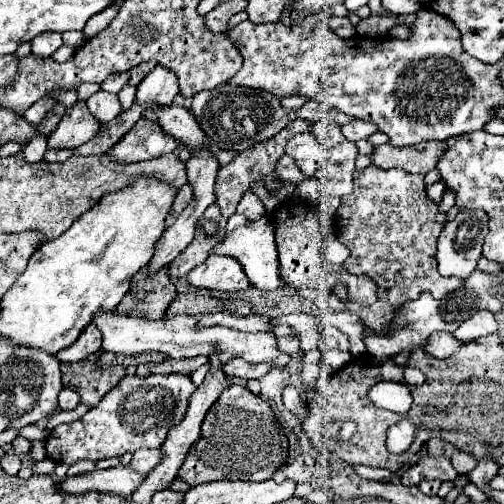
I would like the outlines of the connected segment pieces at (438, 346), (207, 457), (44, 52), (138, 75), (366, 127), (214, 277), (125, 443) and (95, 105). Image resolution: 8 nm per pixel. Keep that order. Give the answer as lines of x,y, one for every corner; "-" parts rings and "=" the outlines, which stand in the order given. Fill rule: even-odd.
437,333
437,337
431,337
425,351
437,359
449,359
459,349
459,345
461,341
451,333
=
229,385
205,415
201,437
199,441
195,441
193,449
189,449
189,455
183,467
179,469
177,479
189,485
209,483
227,477
241,481
265,481
271,479
273,473
287,463
287,455
289,455
287,437
283,433
283,427
275,421
275,415
267,401
253,395
247,387
-
211,447
217,449
225,447
225,455
223,451
219,451
217,455
221,457
219,459
213,457
=
41,33
31,41
31,53
49,58
63,45
61,33
=
147,61
147,63
141,63
141,65
133,67
133,69
129,69
129,81
127,83
137,87
143,81
143,77
155,69
155,65
157,65
155,61
=
355,119
353,123
343,125
341,129
343,129
343,135
345,135
349,141
367,139
367,137
371,137
371,135
377,131
377,127
375,127
373,123
367,123
367,121
361,121
361,119
=
211,255
203,265
195,267
187,275
187,281
195,287
219,291
243,291
249,287
249,279
245,277
241,265
235,257
227,255
=
149,375
149,377
125,377
115,389
111,389
99,405
89,409
81,419
65,425
57,425
45,441
47,455
57,463
73,465
79,459
107,459
121,457
127,451
159,449
167,431
177,425
187,409
187,399
195,391
189,375
=
97,91
85,103
87,103
89,111
93,113
93,117
103,125
121,113
121,103
119,103
117,95
107,93
107,91

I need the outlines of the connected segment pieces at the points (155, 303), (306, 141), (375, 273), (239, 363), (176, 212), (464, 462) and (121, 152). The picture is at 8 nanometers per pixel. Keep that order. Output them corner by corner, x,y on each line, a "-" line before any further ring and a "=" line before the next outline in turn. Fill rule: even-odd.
161,267
155,275
149,275
147,269
141,269
141,273
133,277
133,289
129,289
125,301
117,305
117,311
123,311
131,317
163,319
175,295
177,291
169,279
167,267
=
309,131
291,137
287,141
285,153
295,159
295,163
307,177
315,175
315,171
321,167
321,157
325,157
325,153
321,153
321,145
=
377,165
357,169
355,171
355,189
351,195
343,197
343,203
337,209
337,239
345,247
349,247
349,251
351,251
349,259
343,263
345,271
347,273
363,273
363,275
373,277
379,287
379,291
377,291
379,299
377,299
377,303
373,303
369,307
359,307
347,299
345,285
337,283
333,291
345,303
345,309
359,315
361,321
369,329
373,329
375,333
381,333
389,325
391,311
397,309
397,305
403,305
405,301
417,299
419,293
425,293
425,291
429,291
435,299
443,299
445,295
463,287
465,279
441,277
437,271
437,259
435,259
437,237
439,237
441,229
445,227
445,223
447,223
447,213
441,213
439,203
429,199
423,175
411,175
401,169
387,169
385,171
385,169
379,169
=
233,357
229,363
225,363
225,365
223,365
223,371
225,371
225,375
231,375
231,377
259,379
259,377
263,377
271,367
275,367
275,365
269,365
269,363
251,365
251,363
243,361
241,357
=
183,185
183,187
177,191
175,203
173,203
173,207
171,207
171,213
169,213
167,221
165,221
165,225
167,225
167,227
171,227
171,225
175,223
175,219
181,215
181,211
183,211
183,209
189,205
189,201
191,201
191,195
193,195
193,191
189,189
189,185
=
463,451
449,453
449,457
453,457
453,467
455,467
459,473
469,473
469,471
475,469
475,465
477,465
477,459
473,459
473,455
463,453
=
141,117
131,131
125,133
125,137
121,137
113,149
107,151
107,155
113,161
121,161
121,163
137,163
137,161
145,161
145,159
155,159
161,157
165,153
173,153
177,149
177,141
173,141
173,137
169,137
159,123

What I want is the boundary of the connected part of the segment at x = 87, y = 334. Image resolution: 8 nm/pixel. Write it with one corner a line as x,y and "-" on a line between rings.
91,323
83,329
81,337
73,345
69,345
67,349
61,349
61,353
57,353
57,359
67,361
67,363
75,363
75,361
87,359
91,353
97,353
99,349
101,349
101,333

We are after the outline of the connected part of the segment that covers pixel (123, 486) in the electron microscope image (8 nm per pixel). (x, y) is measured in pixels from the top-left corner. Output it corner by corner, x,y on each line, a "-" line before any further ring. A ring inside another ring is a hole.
117,465
117,467
105,469
105,471
95,469
85,475
65,477
55,487
61,493
73,493
73,495
89,493
89,491
103,491
103,493
117,493
117,495
129,497
143,479
145,479
145,475
133,473
129,467

